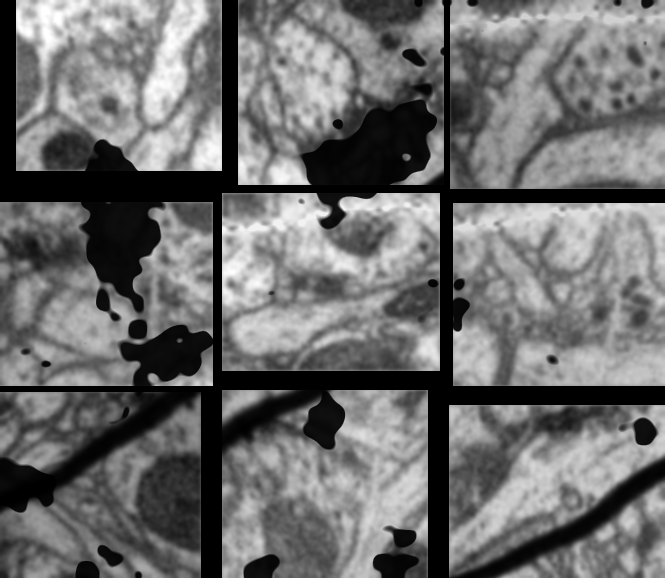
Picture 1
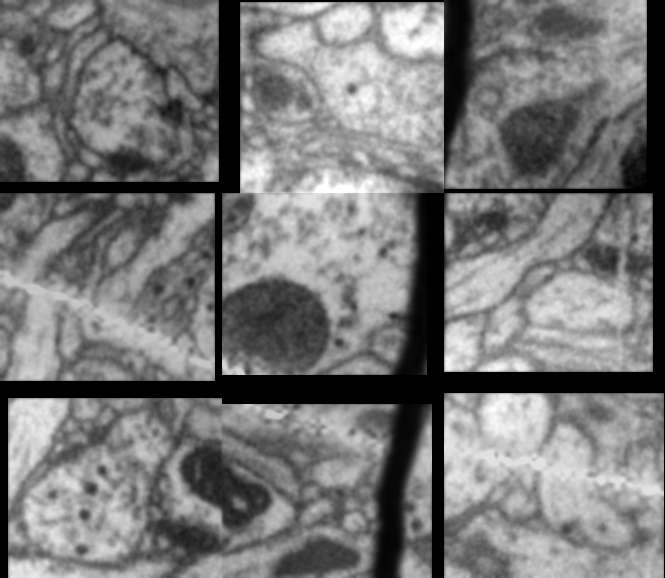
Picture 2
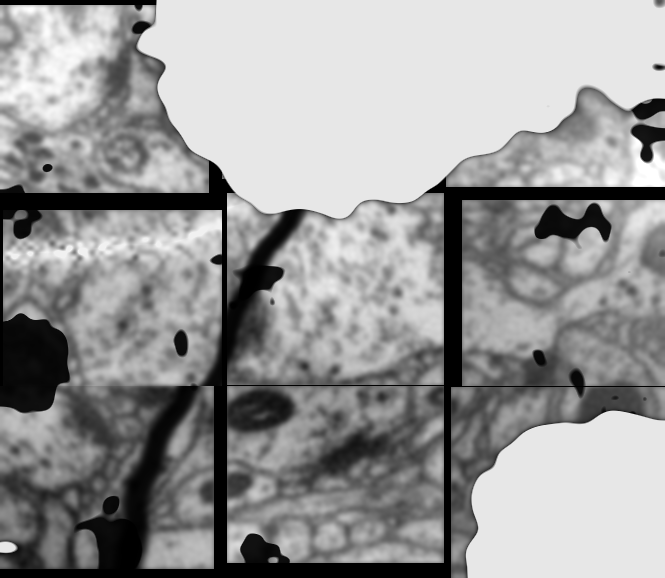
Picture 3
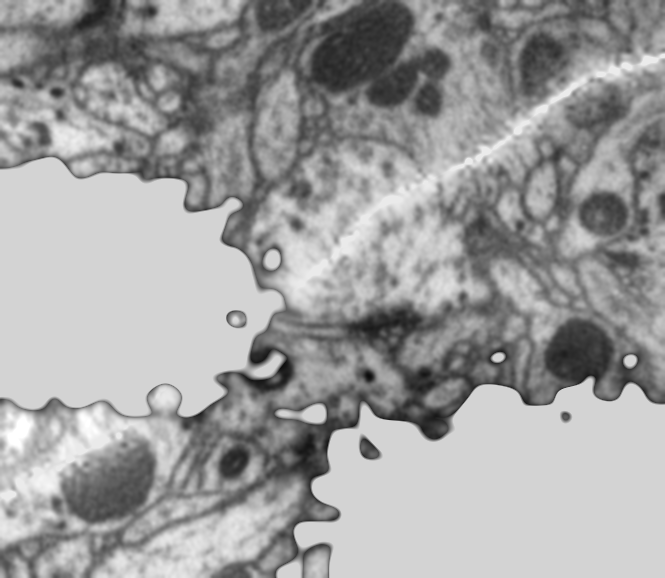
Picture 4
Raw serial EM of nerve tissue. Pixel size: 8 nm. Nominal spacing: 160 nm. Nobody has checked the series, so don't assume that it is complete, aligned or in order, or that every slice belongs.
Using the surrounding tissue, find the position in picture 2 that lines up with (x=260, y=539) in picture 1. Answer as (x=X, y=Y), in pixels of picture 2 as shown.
(x=481, y=151)

